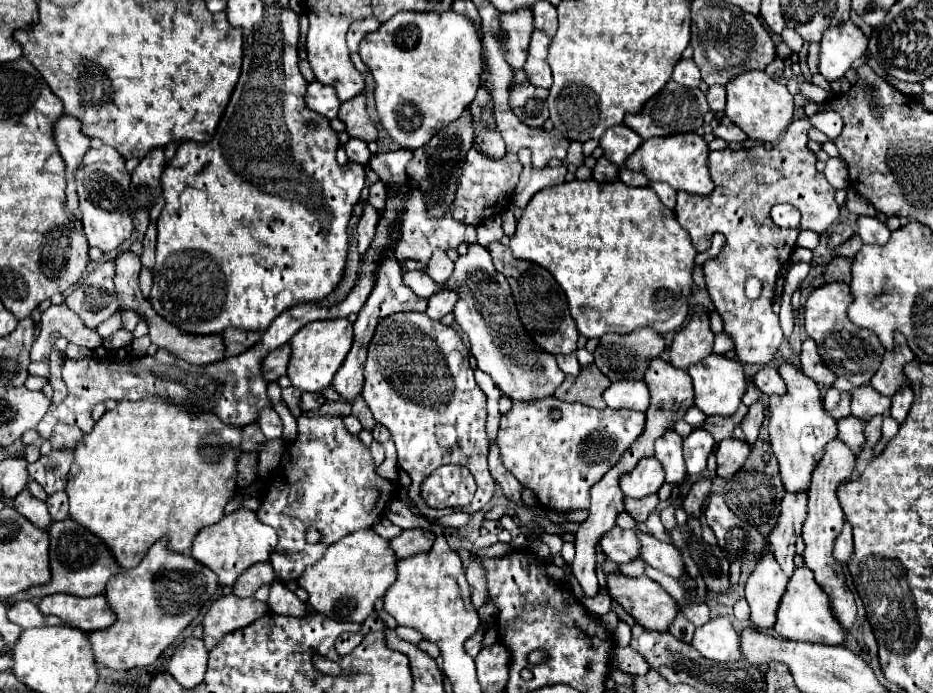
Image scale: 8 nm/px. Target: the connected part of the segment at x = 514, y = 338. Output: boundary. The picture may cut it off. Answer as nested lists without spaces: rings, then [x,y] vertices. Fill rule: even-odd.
[[[478,243],[468,247],[464,257],[458,257],[450,287],[458,289],[460,301],[454,307],[460,329],[468,335],[470,351],[478,367],[486,371],[500,391],[512,401],[538,401],[552,397],[564,381],[564,373],[556,365],[556,357],[536,345],[532,335],[520,323],[510,283],[494,269],[490,251]]]

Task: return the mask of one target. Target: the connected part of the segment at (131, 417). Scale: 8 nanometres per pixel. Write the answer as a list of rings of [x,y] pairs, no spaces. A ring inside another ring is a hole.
[[[152,395],[148,399],[140,399],[140,401],[118,401],[118,407],[112,411],[106,411],[104,417],[94,425],[92,433],[88,433],[84,437],[84,441],[74,449],[76,461],[70,469],[70,479],[68,479],[68,487],[66,487],[66,493],[70,497],[70,517],[74,521],[80,521],[80,525],[84,525],[86,529],[92,529],[92,533],[96,533],[98,537],[102,537],[102,541],[106,541],[106,545],[112,549],[118,565],[122,565],[122,567],[136,567],[142,561],[142,557],[146,555],[146,551],[152,547],[152,543],[164,535],[168,535],[172,551],[188,555],[196,533],[200,529],[204,529],[206,525],[220,521],[224,517],[226,503],[236,493],[236,463],[238,463],[240,453],[242,453],[240,443],[242,443],[242,429],[234,427],[232,423],[224,423],[214,413],[192,415],[182,405],[172,403],[170,399],[162,399],[158,395]]]

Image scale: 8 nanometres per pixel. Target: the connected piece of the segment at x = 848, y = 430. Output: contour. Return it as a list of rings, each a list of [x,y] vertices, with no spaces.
[[[852,415],[838,421],[838,437],[840,437],[846,445],[850,445],[856,455],[860,453],[860,449],[862,449],[862,445],[864,445],[864,431],[862,431],[864,425],[866,425],[864,421],[856,421]]]

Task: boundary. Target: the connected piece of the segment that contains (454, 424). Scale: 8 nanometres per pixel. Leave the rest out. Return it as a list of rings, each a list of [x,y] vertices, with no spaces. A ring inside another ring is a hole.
[[[402,311],[384,317],[374,337],[368,345],[368,357],[364,363],[364,389],[362,399],[370,407],[374,419],[388,427],[398,451],[398,465],[410,475],[412,485],[408,495],[420,507],[426,519],[432,519],[432,509],[428,505],[420,505],[420,483],[440,465],[464,465],[472,471],[478,491],[474,501],[462,511],[480,511],[492,499],[496,491],[496,481],[488,471],[488,433],[486,433],[486,395],[474,381],[472,367],[468,363],[468,347],[460,339],[460,335],[444,325],[442,321],[432,321],[426,313]]]

